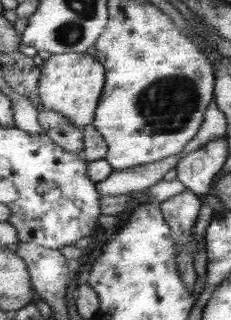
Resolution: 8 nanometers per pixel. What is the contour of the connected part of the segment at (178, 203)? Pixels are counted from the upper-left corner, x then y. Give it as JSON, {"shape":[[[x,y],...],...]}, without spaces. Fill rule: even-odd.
{"shape":[[[183,191],[158,205],[172,232],[187,233],[198,219],[200,200],[190,191]]]}

